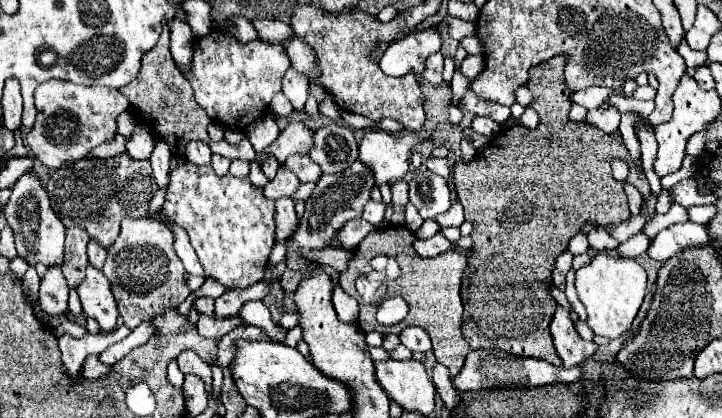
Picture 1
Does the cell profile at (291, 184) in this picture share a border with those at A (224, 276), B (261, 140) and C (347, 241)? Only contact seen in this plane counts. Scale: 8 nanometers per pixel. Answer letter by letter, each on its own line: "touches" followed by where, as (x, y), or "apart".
A: touches (267, 195)
B: apart
C: apart

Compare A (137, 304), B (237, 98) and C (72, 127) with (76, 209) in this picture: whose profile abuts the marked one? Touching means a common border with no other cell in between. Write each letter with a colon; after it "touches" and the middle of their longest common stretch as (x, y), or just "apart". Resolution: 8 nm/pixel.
A: touches (121, 222)
B: apart
C: touches (71, 162)

